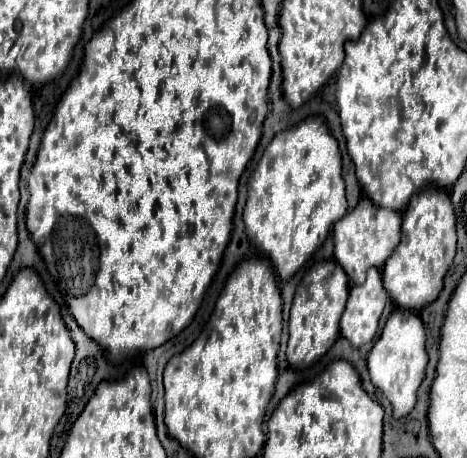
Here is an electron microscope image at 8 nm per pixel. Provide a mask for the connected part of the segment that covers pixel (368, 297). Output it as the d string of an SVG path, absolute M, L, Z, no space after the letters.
M371 268L365 284L353 286L349 292L349 300L341 316L341 336L345 336L353 346L369 342L377 332L385 302L387 292L383 288L381 272Z

